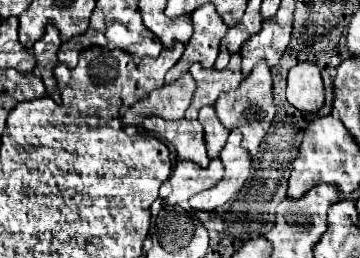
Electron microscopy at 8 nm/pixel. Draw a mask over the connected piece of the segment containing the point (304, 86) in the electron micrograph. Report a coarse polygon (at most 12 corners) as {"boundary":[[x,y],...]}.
{"boundary":[[316,63],[288,71],[286,99],[300,111],[324,105]]}

